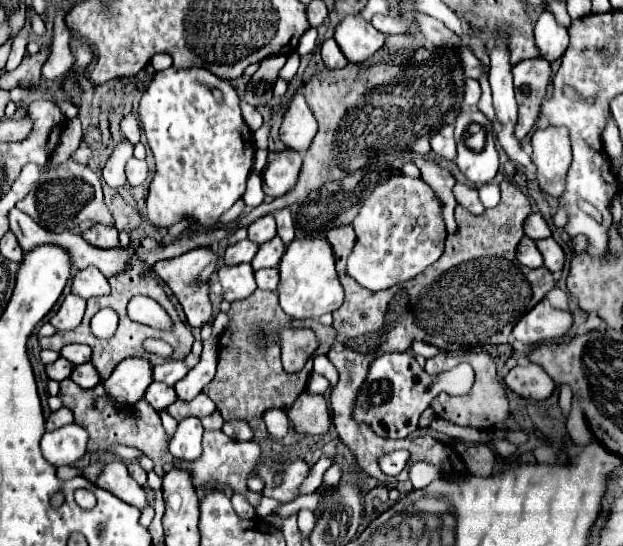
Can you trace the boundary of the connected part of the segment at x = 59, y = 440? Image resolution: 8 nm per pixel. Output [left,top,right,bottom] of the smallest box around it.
[40,423,88,467]

